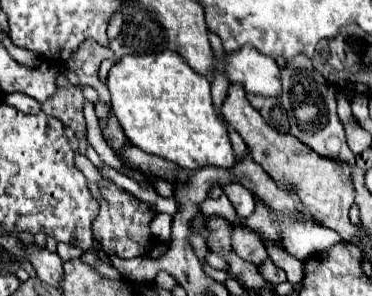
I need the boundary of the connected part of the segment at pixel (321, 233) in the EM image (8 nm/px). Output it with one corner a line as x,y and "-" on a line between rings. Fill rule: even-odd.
294,221
292,225
280,227
280,241
290,255
304,261
308,255
312,255
312,251
328,249
332,243
340,243
342,239
336,231
314,221

